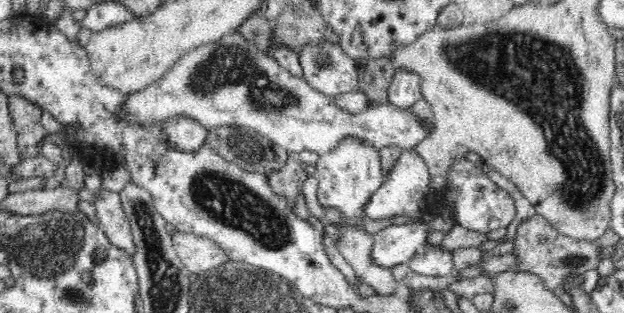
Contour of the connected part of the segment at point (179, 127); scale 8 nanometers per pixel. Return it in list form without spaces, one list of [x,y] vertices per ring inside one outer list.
[[[175,115],[164,121],[161,126],[169,136],[171,146],[179,150],[196,150],[201,144],[204,145],[207,139],[208,129],[184,115]]]

